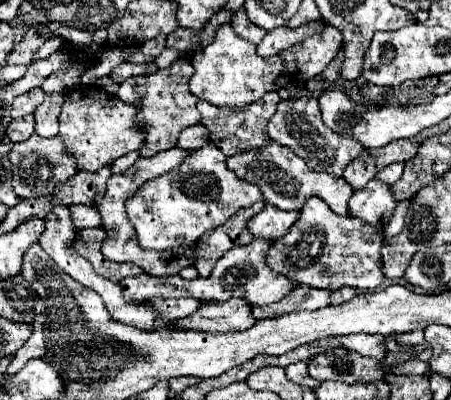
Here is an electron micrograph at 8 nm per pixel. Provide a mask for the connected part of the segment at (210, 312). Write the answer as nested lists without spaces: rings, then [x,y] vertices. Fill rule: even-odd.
[[[241,298],[227,302],[202,301],[201,308],[193,312],[193,316],[177,320],[177,324],[189,324],[189,330],[199,332],[241,332],[257,322],[251,310],[253,306]]]

